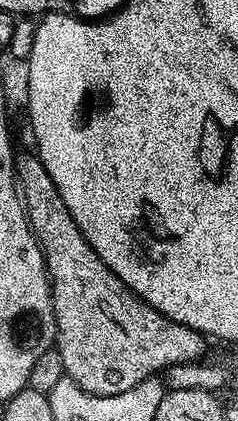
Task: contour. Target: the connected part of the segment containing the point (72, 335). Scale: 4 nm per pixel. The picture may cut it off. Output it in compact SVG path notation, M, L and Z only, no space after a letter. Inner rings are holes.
M21 150L19 154L17 154L16 182L18 184L20 197L24 201L24 212L28 218L28 224L34 233L34 237L38 241L38 245L42 249L44 264L48 270L48 279L52 283L52 308L54 309L54 317L56 318L56 342L54 344L54 349L62 357L64 374L67 378L74 380L82 389L86 389L86 393L90 393L91 395L117 395L118 393L126 393L126 389L134 389L144 379L153 378L157 373L164 373L170 366L176 366L179 363L195 363L203 360L205 356L207 356L204 354L208 351L209 340L205 338L205 336L194 329L190 329L186 325L182 325L178 321L174 321L170 317L166 317L162 313L158 313L158 309L146 305L146 301L139 299L139 297L137 297L137 295L135 295L134 292L104 264L102 257L98 257L98 253L94 253L94 249L90 249L86 237L82 237L78 225L74 225L74 217L70 217L70 209L66 209L66 201L62 201L62 193L58 193L58 185L54 185L54 181L50 181L50 173L46 173L42 161L31 150L24 152Z

